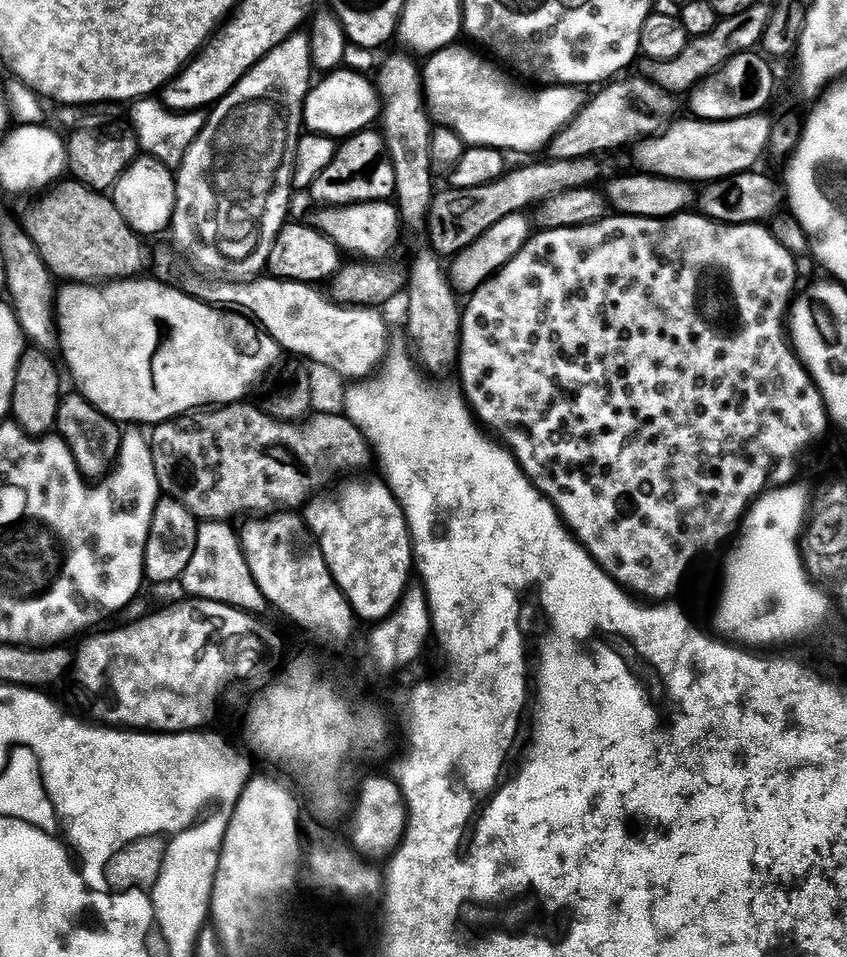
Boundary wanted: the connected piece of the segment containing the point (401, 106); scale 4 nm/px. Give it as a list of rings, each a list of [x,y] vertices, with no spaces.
[[[403,55],[386,57],[380,73],[374,76],[374,87],[382,97],[382,111],[378,116],[378,124],[382,129],[384,145],[388,148],[388,157],[392,159],[394,166],[396,179],[394,203],[403,227],[407,231],[409,228],[412,232],[423,233],[428,227],[428,215],[432,209],[434,195],[431,158],[434,124],[426,107],[421,65],[419,63],[416,65],[411,55]]]

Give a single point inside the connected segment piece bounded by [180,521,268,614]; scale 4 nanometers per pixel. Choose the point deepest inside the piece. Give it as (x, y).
(218, 562)

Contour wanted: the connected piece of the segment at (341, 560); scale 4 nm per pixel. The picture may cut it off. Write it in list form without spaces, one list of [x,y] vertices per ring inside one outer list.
[[[387,483],[380,484],[354,484],[346,489],[337,500],[320,500],[324,498],[316,498],[307,505],[306,523],[308,531],[316,537],[318,546],[322,550],[322,554],[326,558],[326,566],[330,566],[330,574],[336,579],[336,585],[344,591],[344,596],[351,602],[352,610],[356,613],[361,621],[372,620],[371,622],[379,622],[385,620],[392,615],[393,610],[400,605],[400,599],[404,596],[404,591],[410,587],[411,576],[414,576],[414,553],[412,551],[412,531],[408,528],[408,523],[404,517],[404,512],[400,508],[400,504],[394,498],[394,494],[389,490]]]

